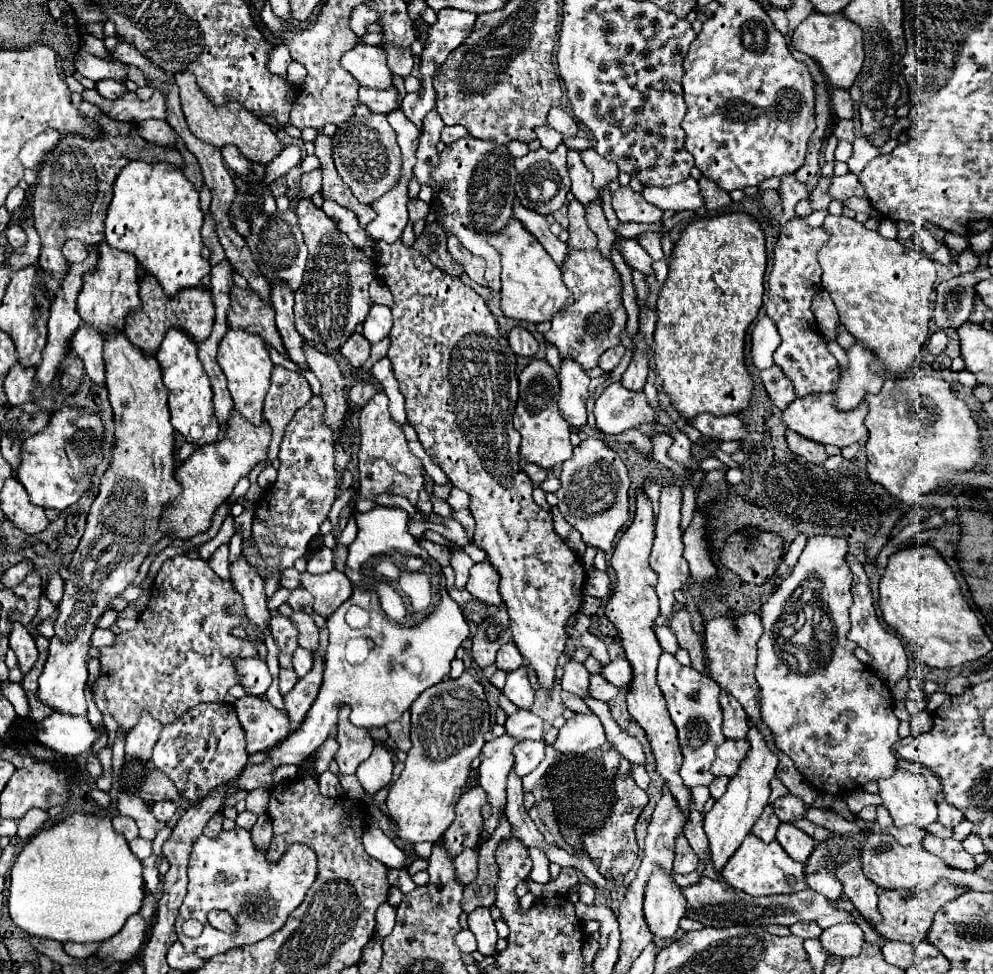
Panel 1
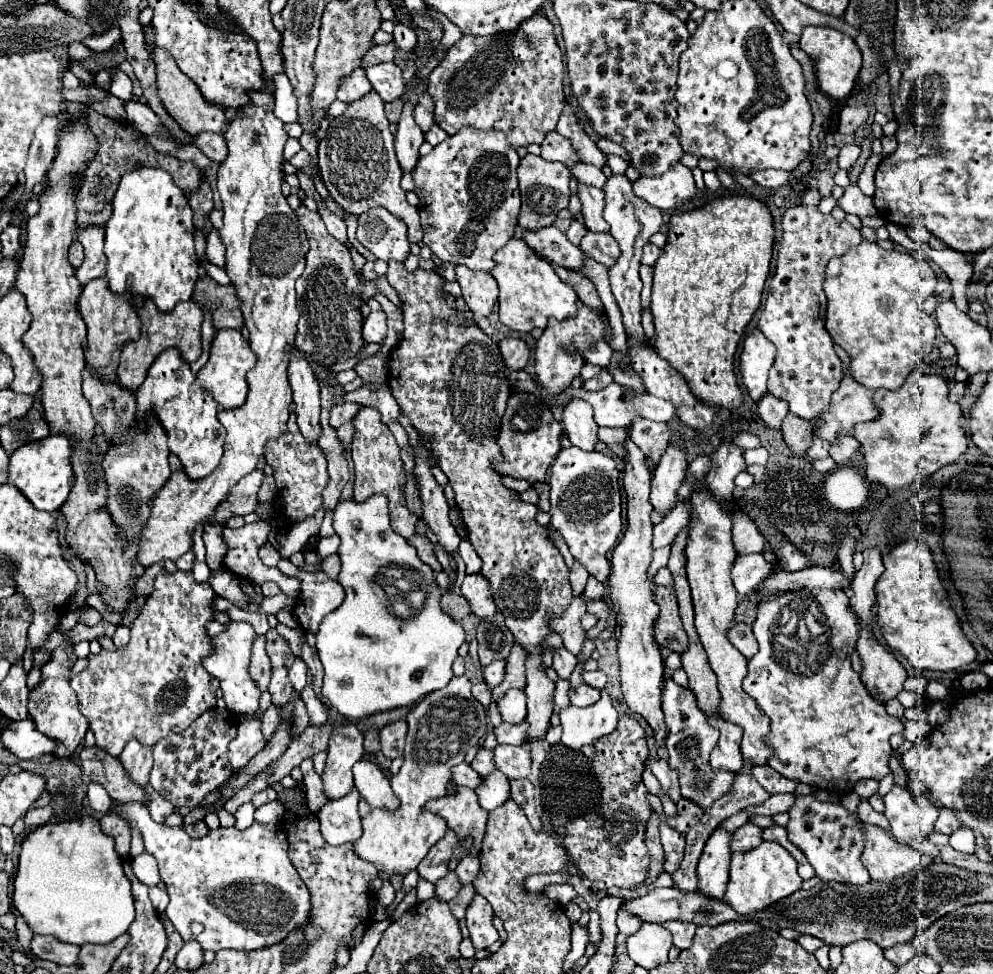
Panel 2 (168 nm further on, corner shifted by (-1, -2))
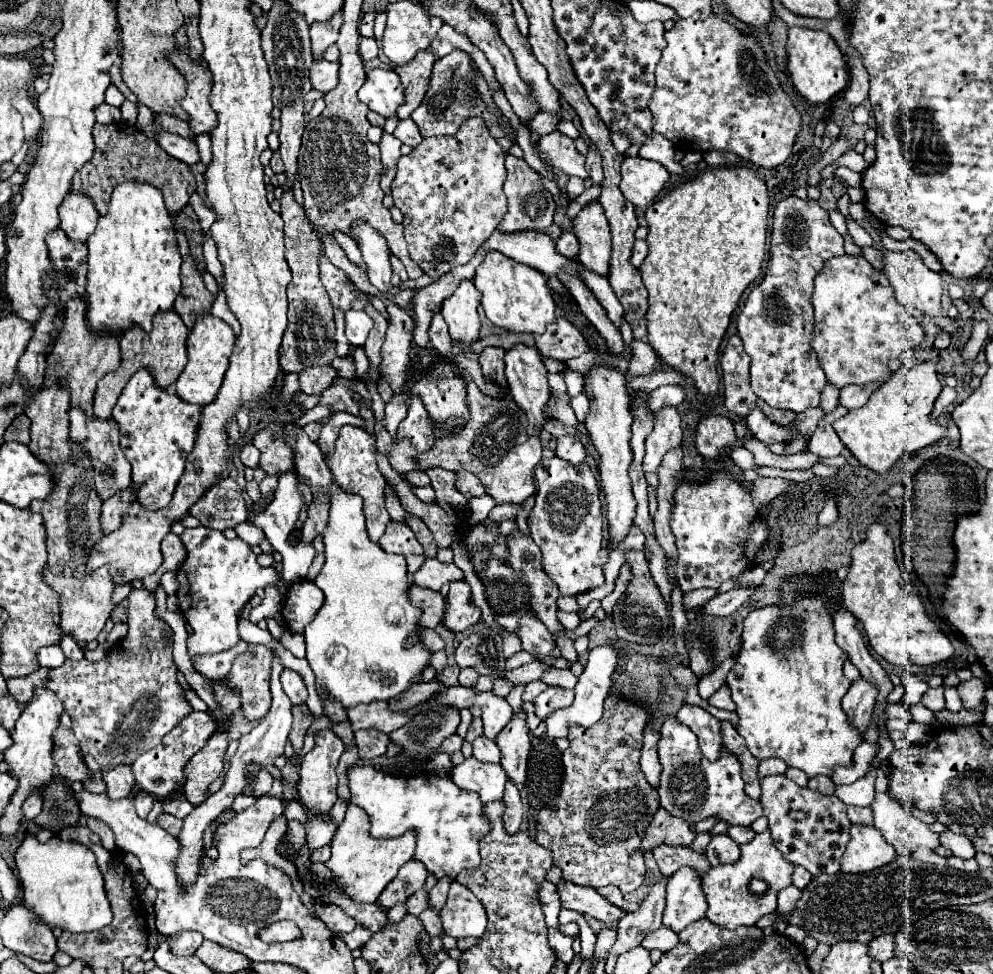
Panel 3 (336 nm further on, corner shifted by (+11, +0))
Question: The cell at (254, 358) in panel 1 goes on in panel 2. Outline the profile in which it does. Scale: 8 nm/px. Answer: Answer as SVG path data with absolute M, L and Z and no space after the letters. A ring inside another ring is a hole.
M218 330L212 348L210 348L210 358L206 366L196 374L196 386L210 394L220 406L224 408L236 408L244 404L244 398L248 394L248 382L246 382L246 372L256 364L256 356L252 354L248 342L242 338L238 330Z

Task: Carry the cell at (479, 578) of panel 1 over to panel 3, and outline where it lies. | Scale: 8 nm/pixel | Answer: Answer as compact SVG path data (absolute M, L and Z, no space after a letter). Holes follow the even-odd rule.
M466 580L450 582L444 626L452 632L460 632L460 630L468 630L478 620L480 620L480 608L472 604L470 584Z

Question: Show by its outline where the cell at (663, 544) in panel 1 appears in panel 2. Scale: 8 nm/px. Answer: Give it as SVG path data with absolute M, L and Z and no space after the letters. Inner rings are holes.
M668 446L668 450L662 454L658 468L652 474L652 494L650 502L656 510L670 512L676 502L676 490L680 488L684 474L686 474L686 450L678 446Z

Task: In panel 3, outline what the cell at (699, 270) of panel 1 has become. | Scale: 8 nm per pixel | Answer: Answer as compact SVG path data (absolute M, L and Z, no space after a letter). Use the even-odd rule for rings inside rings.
M714 168L696 180L676 188L674 192L652 202L646 210L648 220L648 256L638 268L648 290L648 344L660 362L690 378L700 394L714 396L720 386L716 362L722 336L730 324L744 290L760 276L766 256L766 222L768 222L768 190L748 168Z

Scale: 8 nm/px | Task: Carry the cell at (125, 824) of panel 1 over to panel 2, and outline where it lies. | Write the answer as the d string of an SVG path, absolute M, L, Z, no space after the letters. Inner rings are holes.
M112 812L104 814L100 818L100 828L104 830L106 836L112 836L116 842L116 852L122 858L128 858L128 850L130 850L130 828L124 820L120 820L118 816L114 816Z

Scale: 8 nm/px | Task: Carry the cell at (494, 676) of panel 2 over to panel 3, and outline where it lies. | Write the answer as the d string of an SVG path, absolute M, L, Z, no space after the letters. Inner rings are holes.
M462 668L460 676L458 676L458 682L460 682L462 686L474 686L478 678L480 678L480 674L478 674L474 668Z

